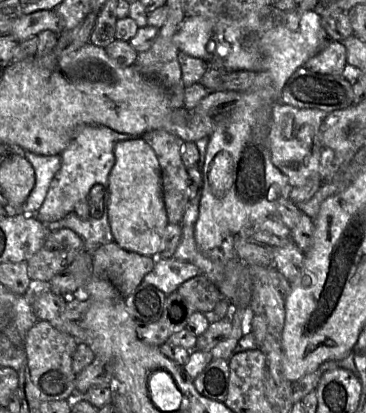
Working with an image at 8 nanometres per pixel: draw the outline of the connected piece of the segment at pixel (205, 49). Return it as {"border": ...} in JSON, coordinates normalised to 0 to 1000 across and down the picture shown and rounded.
{"border":[[[527,39],[505,44],[473,99],[492,126],[568,153],[593,116],[579,85],[579,48],[557,39]]]}

